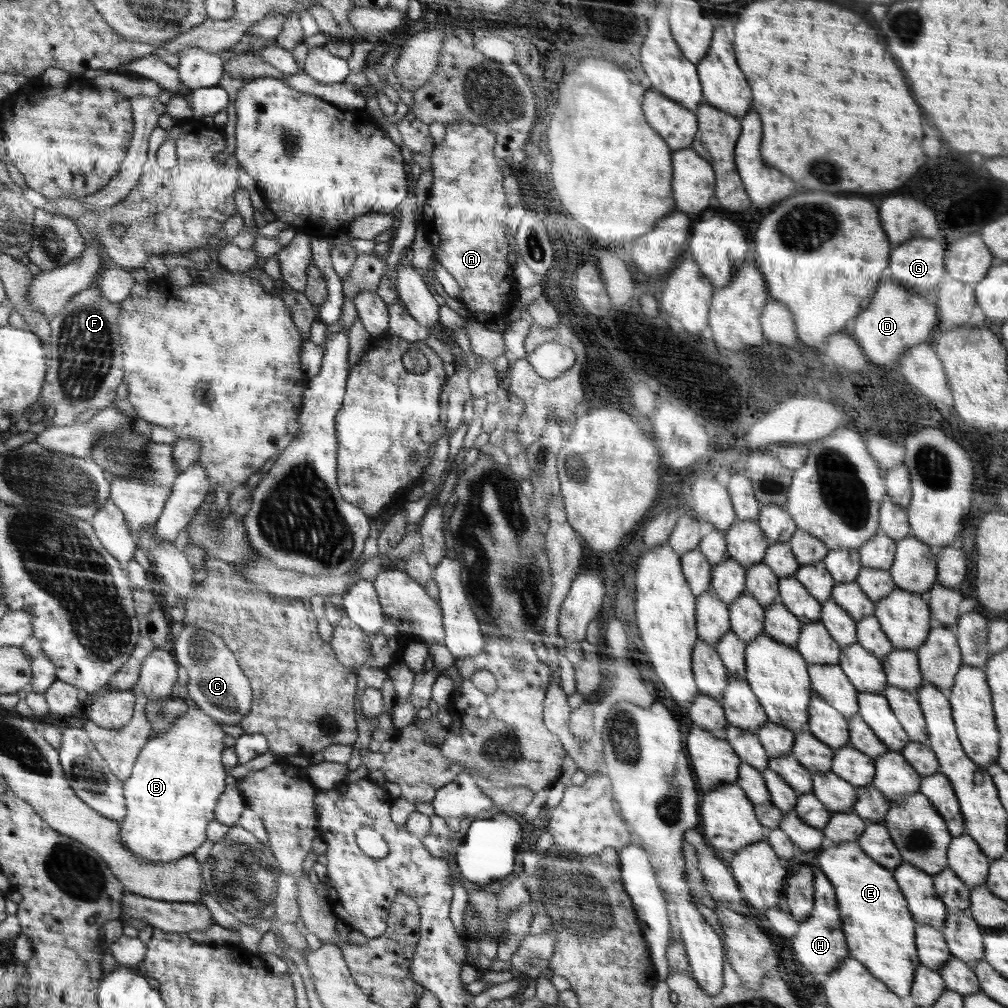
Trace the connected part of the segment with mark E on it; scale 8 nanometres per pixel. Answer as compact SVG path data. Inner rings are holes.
M843 842L833 845L827 843L818 852L818 864L826 878L832 882L836 898L838 898L838 910L840 911L842 930L846 934L846 944L849 956L865 964L868 972L884 982L894 994L899 997L908 996L911 993L914 973L919 965L917 946L915 943L915 927L913 916L909 911L905 896L901 893L893 871L884 868L880 863L874 862L857 842Z

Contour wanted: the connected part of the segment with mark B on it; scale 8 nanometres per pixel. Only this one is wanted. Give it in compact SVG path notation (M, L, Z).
M194 705L174 722L174 726L170 726L170 730L146 741L130 776L123 780L127 816L118 822L121 841L133 855L145 861L175 861L194 854L194 850L207 839L208 823L215 819L216 803L227 786L224 780L226 768L221 761L225 747L225 733L220 725Z

